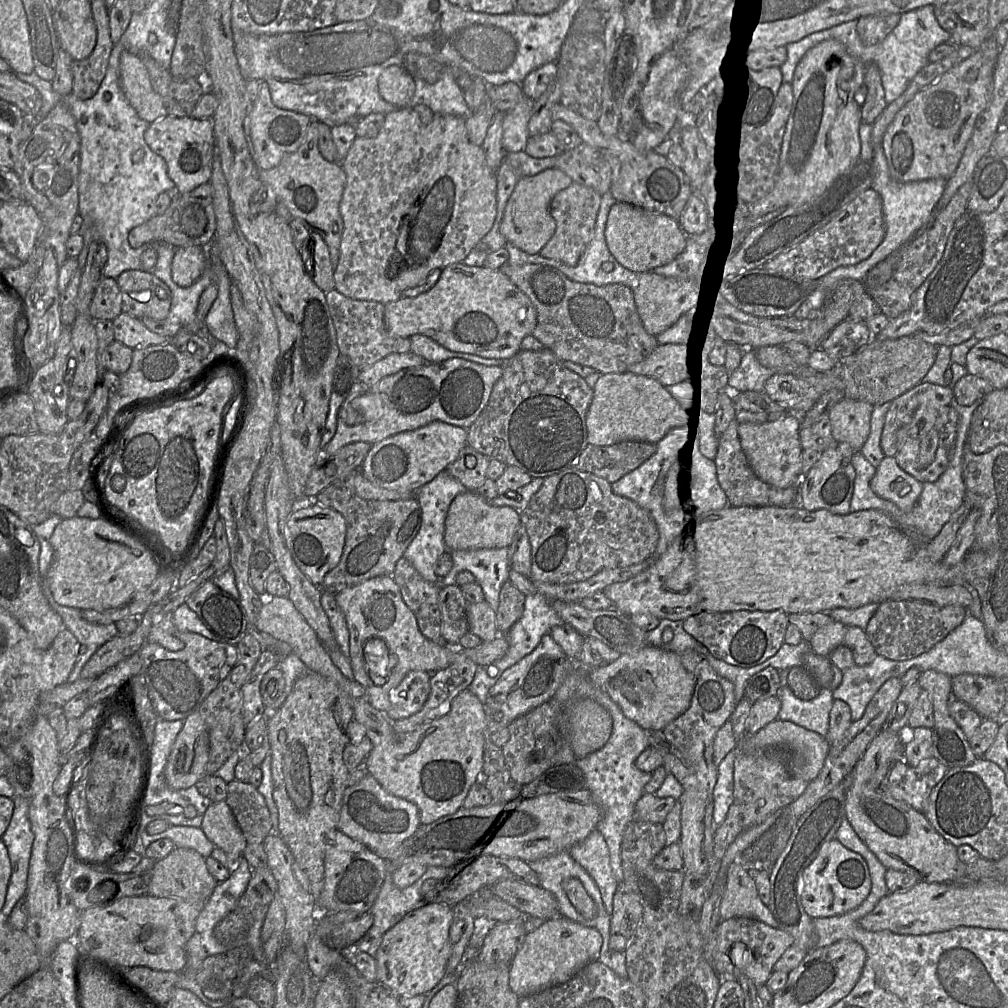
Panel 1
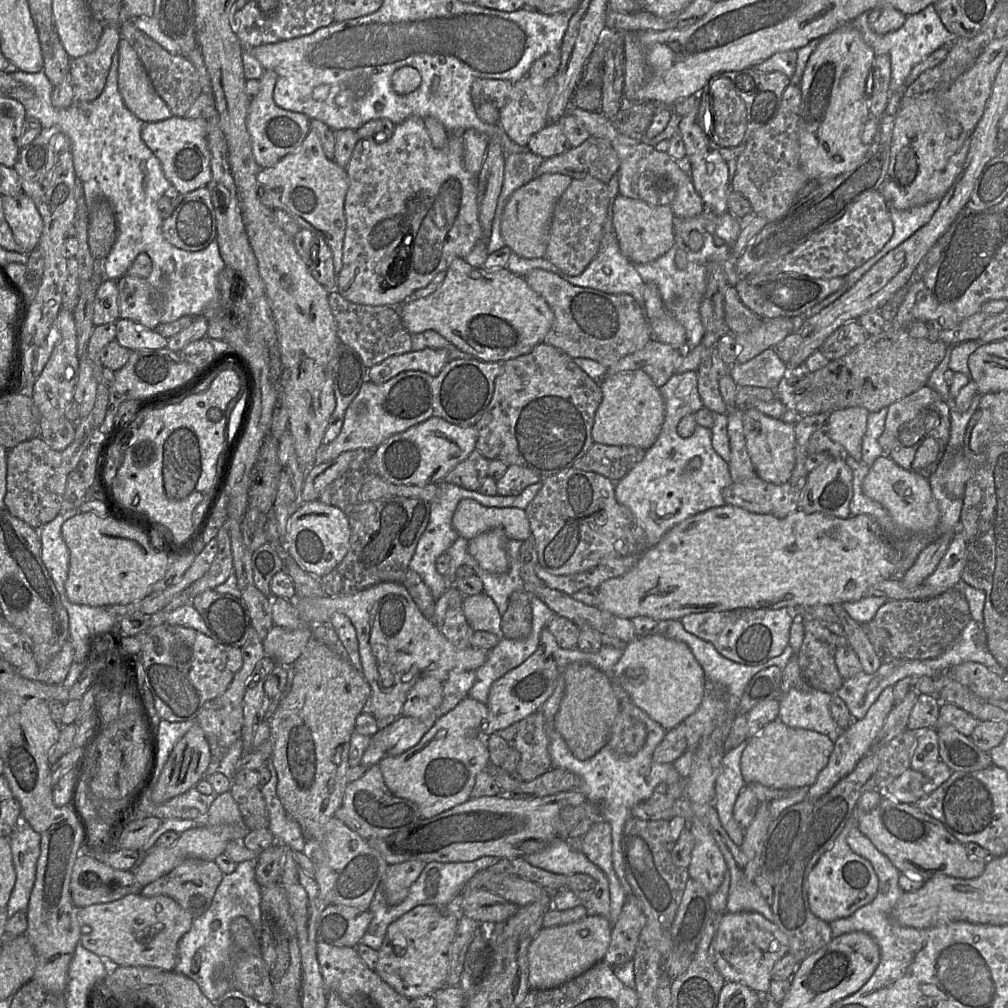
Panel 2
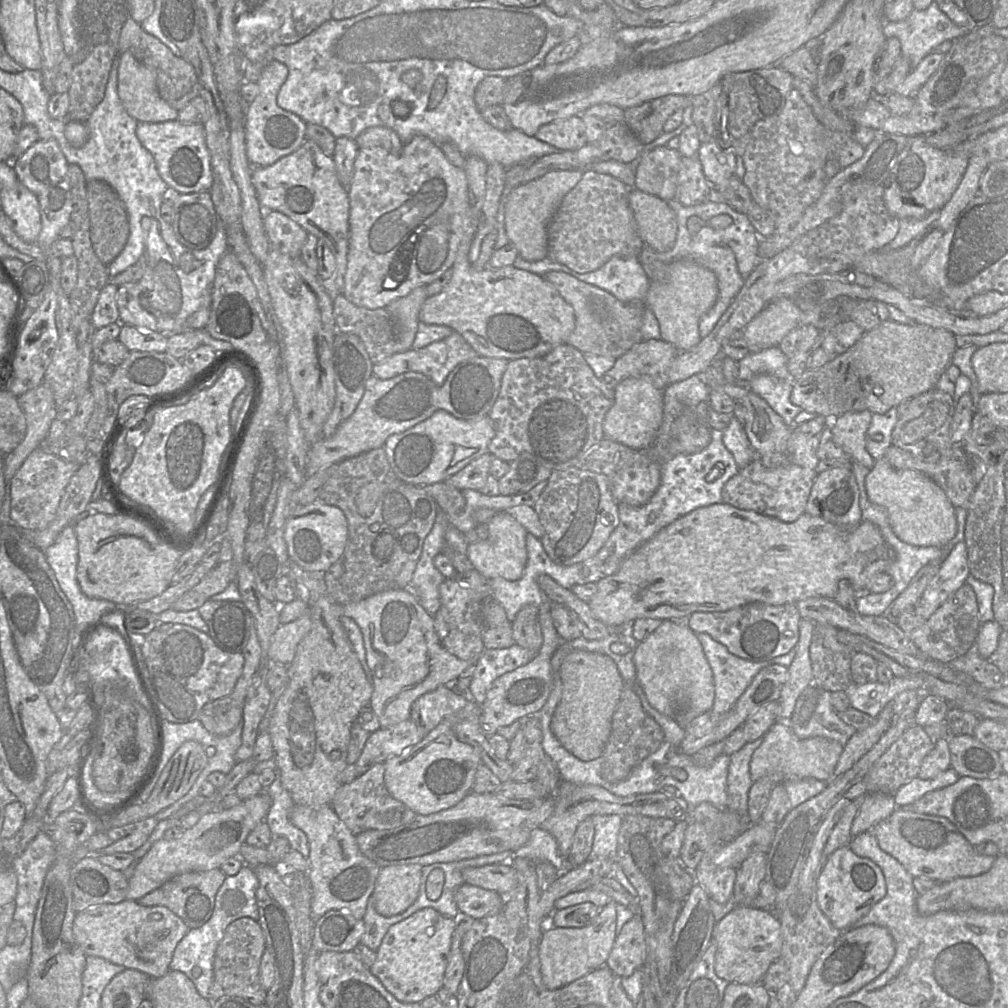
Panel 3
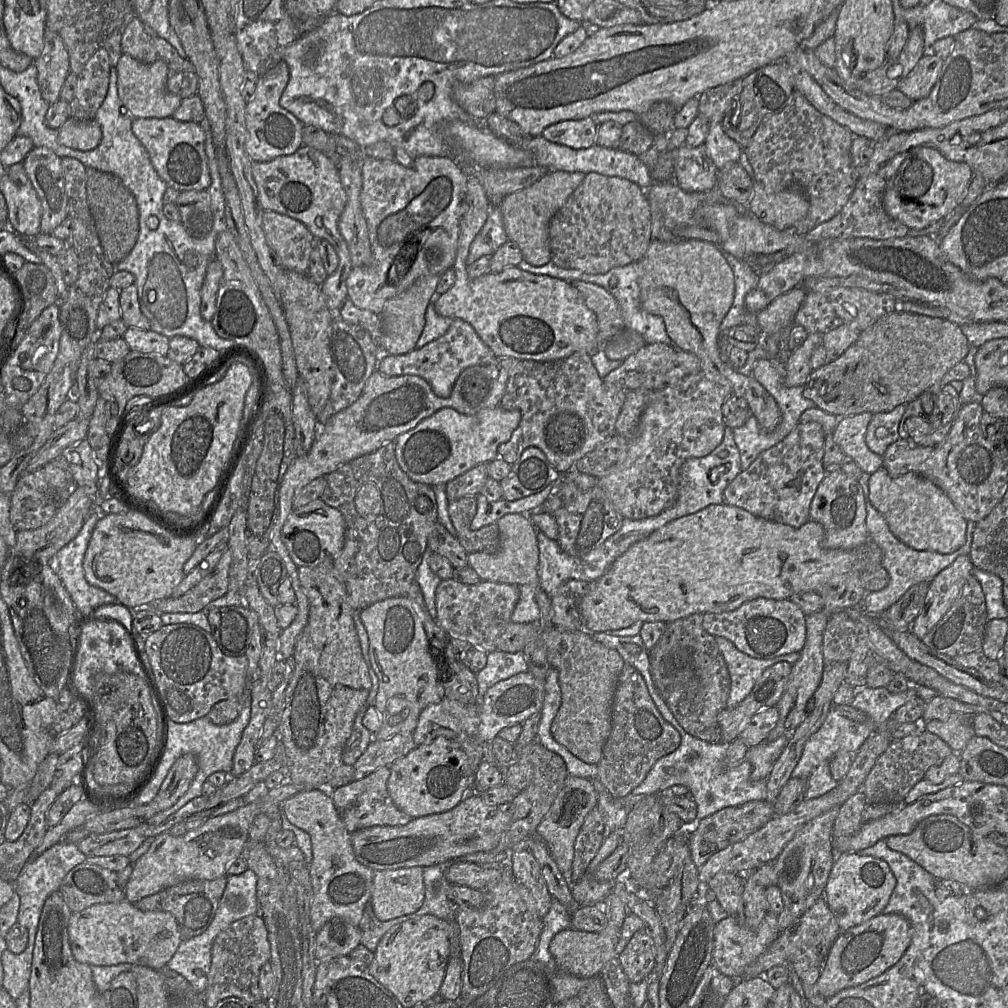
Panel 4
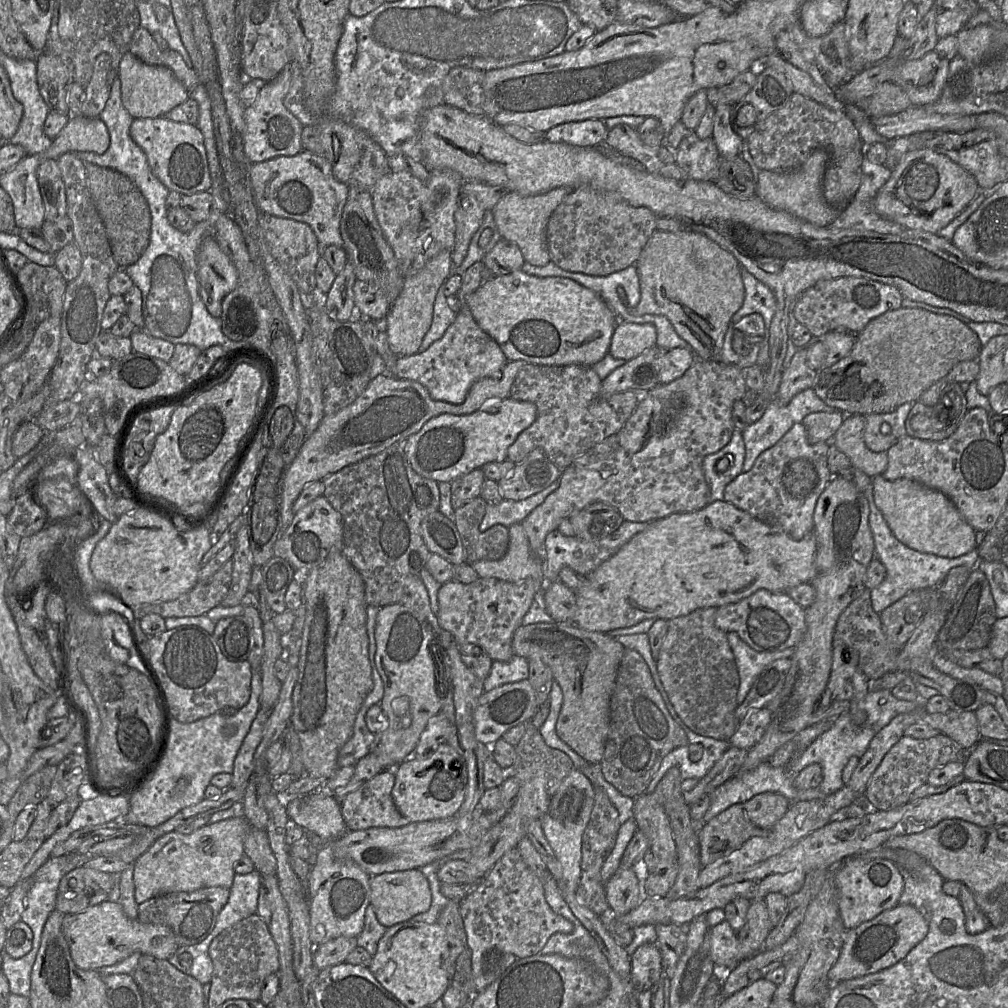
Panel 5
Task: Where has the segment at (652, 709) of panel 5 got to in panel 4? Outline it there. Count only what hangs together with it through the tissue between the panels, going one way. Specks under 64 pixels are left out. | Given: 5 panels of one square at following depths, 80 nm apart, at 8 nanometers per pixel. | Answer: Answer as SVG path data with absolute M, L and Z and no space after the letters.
M624 663L613 699L611 730L597 763L597 777L616 798L625 798L646 778L655 762L681 743L680 733L657 709L642 675Z

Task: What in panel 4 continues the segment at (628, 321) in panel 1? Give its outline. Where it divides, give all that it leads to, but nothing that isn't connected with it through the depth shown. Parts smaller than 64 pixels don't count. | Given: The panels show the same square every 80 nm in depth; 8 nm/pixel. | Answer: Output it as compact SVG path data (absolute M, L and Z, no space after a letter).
M585 281L570 282L583 296L598 323L597 350L604 349L614 337L626 329L619 305L603 287Z

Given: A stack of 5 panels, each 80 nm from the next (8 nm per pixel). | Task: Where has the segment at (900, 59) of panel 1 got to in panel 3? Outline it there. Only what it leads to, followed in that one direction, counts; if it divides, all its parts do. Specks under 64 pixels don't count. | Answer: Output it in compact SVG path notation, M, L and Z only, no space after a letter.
M933 1L925 10L913 10L909 16L900 22L884 20L883 33L885 37L896 37L901 43L901 55L908 58L912 64L912 70L933 49L945 41L952 41L971 32L964 27L956 25L938 5Z

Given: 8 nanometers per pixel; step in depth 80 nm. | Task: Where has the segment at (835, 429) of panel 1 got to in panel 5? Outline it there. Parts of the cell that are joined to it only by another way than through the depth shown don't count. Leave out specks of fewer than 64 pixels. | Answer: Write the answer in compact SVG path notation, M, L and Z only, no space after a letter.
M846 415L831 442L849 458L851 466L869 477L882 475L888 463L887 451L873 452L867 448L864 427L864 415Z

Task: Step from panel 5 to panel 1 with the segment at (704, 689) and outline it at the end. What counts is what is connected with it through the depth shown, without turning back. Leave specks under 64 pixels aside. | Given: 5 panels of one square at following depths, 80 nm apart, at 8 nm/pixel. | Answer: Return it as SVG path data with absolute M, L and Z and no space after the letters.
M650 644L631 654L620 654L612 663L585 675L609 695L626 718L652 732L661 732L689 708L695 687L693 674L685 669L676 652Z

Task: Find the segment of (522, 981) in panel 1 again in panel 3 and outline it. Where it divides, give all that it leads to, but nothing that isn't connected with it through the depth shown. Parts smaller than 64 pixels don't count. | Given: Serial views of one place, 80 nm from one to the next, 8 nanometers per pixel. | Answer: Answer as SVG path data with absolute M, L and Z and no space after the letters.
M609 902L593 921L582 928L546 929L539 943L539 959L542 985L548 990L555 990L606 965L617 937L617 903Z

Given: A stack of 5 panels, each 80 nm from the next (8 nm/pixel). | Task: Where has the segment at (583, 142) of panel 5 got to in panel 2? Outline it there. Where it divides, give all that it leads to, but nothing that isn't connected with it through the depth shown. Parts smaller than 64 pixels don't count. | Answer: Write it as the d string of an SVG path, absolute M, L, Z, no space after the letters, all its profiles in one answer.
M548 123L528 143L529 151L543 158L558 156L571 148L559 123Z

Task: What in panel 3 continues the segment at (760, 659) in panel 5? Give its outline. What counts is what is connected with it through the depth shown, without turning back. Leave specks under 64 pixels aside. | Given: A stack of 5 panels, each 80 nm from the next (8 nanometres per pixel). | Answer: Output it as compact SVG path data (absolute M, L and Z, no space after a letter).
M696 633L696 635L702 645L704 654L713 672L715 686L715 700L713 707L710 710L713 716L720 716L731 710L737 703L741 695L749 687L754 677L763 668L773 664L780 664L788 667L795 658L795 651L792 650L791 652L785 655L775 657L771 660L754 662L733 655L723 644L715 641L708 634Z

